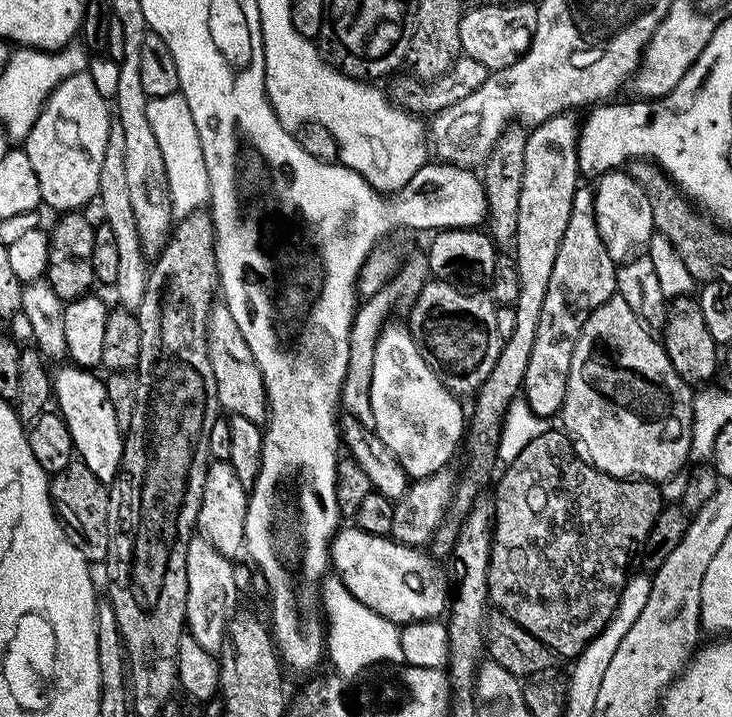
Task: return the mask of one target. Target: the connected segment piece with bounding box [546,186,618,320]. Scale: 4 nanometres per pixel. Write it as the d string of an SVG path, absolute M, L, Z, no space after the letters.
M585 186L577 187L576 193L574 194L574 206L570 206L570 222L566 226L566 234L562 238L562 246L558 246L558 258L554 258L554 274L552 275L552 287L550 289L551 295L554 297L549 299L546 308L549 313L557 312L560 316L565 316L566 319L572 320L577 316L577 318L583 317L585 314L593 312L598 306L602 306L602 302L606 302L611 298L611 296L617 295L616 290L616 271L617 271L617 261L610 258L610 254L606 250L606 246L602 242L600 237L600 231L596 225L596 197L594 195L593 189L591 187L584 188Z

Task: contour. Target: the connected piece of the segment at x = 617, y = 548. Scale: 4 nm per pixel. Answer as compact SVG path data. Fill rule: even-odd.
M549 430L539 434L518 454L518 458L506 465L503 471L505 472L496 484L496 492L494 491L496 519L492 522L492 549L488 567L488 594L491 603L499 611L514 618L518 626L551 648L557 657L575 658L608 623L614 620L616 607L620 604L620 595L624 592L624 583L628 580L628 563L632 560L632 552L639 553L645 547L647 535L650 534L651 527L654 526L655 519L662 509L661 489L651 480L617 478L598 470L581 455L577 445L563 430Z

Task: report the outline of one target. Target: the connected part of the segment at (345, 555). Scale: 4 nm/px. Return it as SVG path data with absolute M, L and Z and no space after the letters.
M344 526L341 527L339 531L337 531L336 535L332 538L330 545L330 564L334 569L334 572L337 572L337 574L340 575L341 582L344 583L341 584L343 591L354 594L354 598L358 598L358 602L362 602L367 608L374 610L380 616L386 617L387 620L391 620L393 624L397 626L403 626L418 620L430 620L433 618L443 617L450 603L450 584L446 579L446 572L444 580L443 570L440 569L438 565L436 565L437 557L435 555L429 554L427 551L425 552L426 553L424 553L424 550L421 550L419 547L410 544L399 544L399 542L389 538L388 536L375 536L374 534L370 534L366 530L362 530L361 528L357 528L355 526L349 526L349 528Z

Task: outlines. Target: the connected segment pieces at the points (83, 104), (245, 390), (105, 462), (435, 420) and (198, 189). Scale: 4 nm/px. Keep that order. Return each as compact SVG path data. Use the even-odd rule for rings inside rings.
M87 71L74 74L70 78L66 78L58 85L51 94L48 95L48 101L45 102L43 108L41 108L36 121L34 122L30 134L22 142L22 150L30 158L30 166L34 166L34 175L38 178L38 190L40 191L40 199L45 205L49 204L52 208L57 208L57 213L63 214L73 210L83 209L83 204L88 204L97 199L100 195L98 190L98 174L102 174L102 157L106 154L106 138L108 137L108 131L110 126L114 123L113 117L108 117L108 108L110 112L109 101L102 94L98 94L98 86L94 82L94 78Z
M222 302L213 303L208 313L208 357L216 383L216 403L232 416L241 416L260 422L266 416L264 380L250 354L250 346L242 338L242 330Z
M67 366L60 368L51 377L55 407L70 430L72 447L79 463L94 473L103 484L111 485L120 467L120 455L124 453L122 425L114 414L107 383L99 380L95 371L87 368ZM57 404L57 405L56 405Z
M392 326L385 327L381 332L378 342L376 343L376 349L374 350L374 374L370 378L370 410L374 414L374 431L376 437L382 442L386 442L386 446L391 450L393 454L398 458L398 462L405 470L408 471L409 477L423 478L425 476L433 476L435 472L447 469L448 459L456 452L456 447L461 447L462 441L466 436L466 408L464 408L461 401L447 388L447 386L441 382L439 378L434 374L434 370L430 370L430 366L424 360L424 356L420 352L419 346L416 344L416 339L413 338L411 332L407 327L400 326L400 328L392 328Z
M177 94L157 100L149 99L148 118L154 130L154 138L158 138L158 150L162 150L173 213L181 218L203 209L208 200L208 175L206 162L202 158L202 142L198 138L194 118L190 118L190 106L186 106L186 98Z

